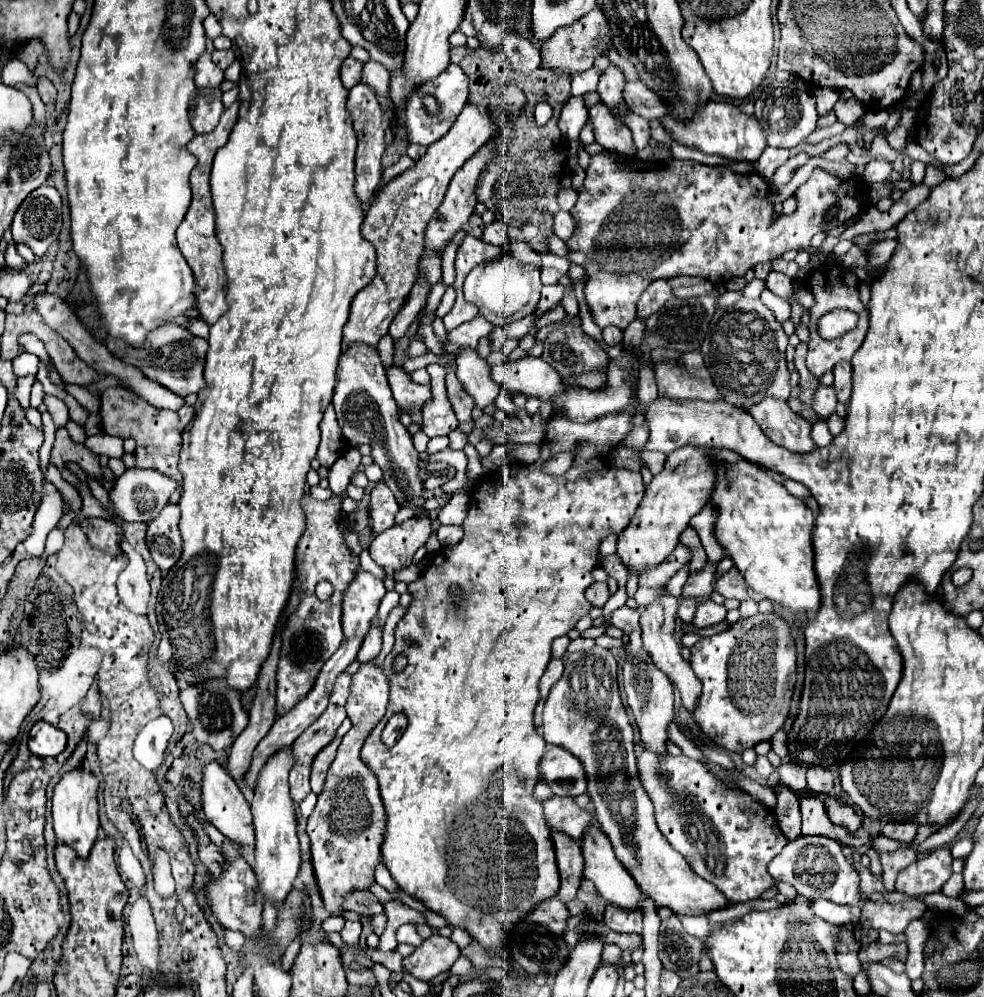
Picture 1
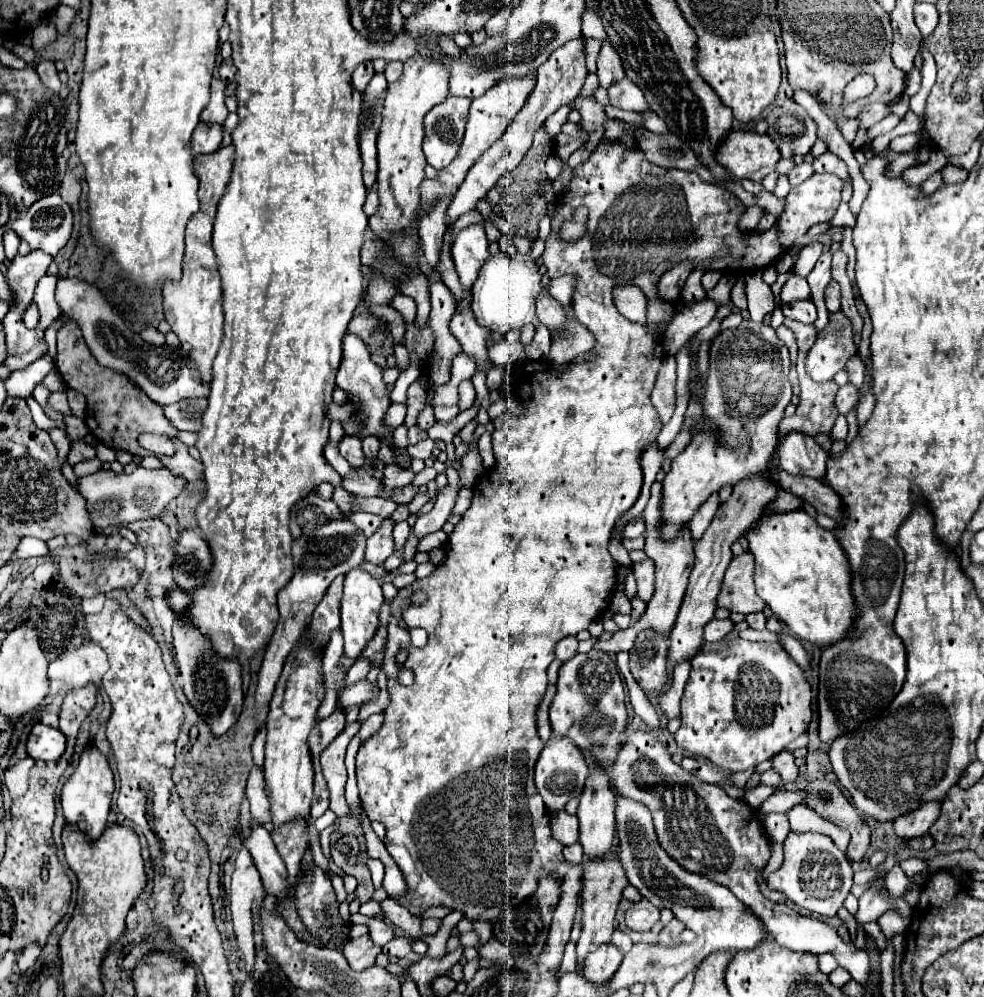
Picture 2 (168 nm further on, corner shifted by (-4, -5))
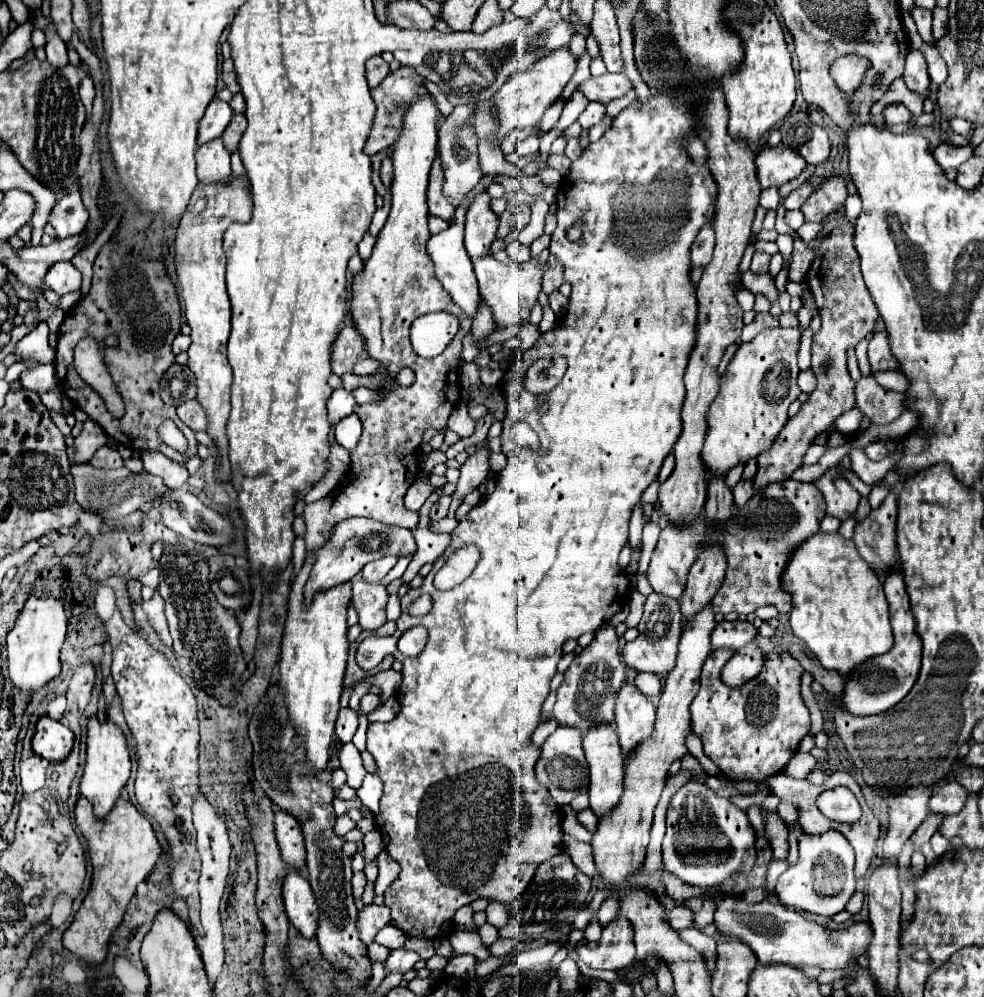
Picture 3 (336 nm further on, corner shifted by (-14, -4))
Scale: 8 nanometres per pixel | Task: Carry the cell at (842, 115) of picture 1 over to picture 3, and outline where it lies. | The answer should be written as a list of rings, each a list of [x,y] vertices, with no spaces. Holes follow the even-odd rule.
[[[891,103],[883,109],[883,119],[885,123],[907,123],[911,119],[911,113],[901,103]]]

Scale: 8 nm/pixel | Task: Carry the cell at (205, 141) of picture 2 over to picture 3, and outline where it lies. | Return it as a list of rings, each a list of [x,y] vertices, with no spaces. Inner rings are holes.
[[[217,137],[209,143],[203,143],[197,149],[197,177],[203,183],[221,181],[231,177],[229,151],[223,147],[223,141]]]

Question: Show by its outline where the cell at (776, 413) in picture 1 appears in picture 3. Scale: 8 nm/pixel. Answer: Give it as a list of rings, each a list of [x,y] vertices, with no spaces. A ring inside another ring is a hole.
[[[835,467],[825,471],[813,483],[825,497],[827,515],[833,515],[833,517],[839,517],[841,521],[845,521],[855,513],[861,495],[851,487],[851,483]]]

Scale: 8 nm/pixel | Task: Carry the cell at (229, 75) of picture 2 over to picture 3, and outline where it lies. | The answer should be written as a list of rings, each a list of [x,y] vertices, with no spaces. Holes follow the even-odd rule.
[[[225,59],[223,61],[221,75],[223,75],[225,85],[231,89],[231,93],[239,93],[239,81],[237,81],[237,73],[235,73],[235,67],[233,67],[233,61],[231,59]]]

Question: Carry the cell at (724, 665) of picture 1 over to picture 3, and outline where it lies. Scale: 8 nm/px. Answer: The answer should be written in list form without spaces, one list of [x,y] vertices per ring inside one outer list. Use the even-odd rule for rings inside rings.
[[[757,635],[755,645],[763,651],[761,673],[741,687],[729,687],[721,681],[721,667],[733,657],[731,649],[713,651],[701,673],[701,689],[691,703],[691,731],[703,741],[705,755],[731,779],[765,781],[781,773],[795,755],[799,741],[809,733],[811,717],[801,697],[801,663],[787,651]]]

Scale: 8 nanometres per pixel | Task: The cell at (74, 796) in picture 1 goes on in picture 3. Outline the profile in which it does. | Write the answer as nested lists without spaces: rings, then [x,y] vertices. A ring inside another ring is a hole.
[[[93,717],[89,721],[89,733],[87,733],[87,763],[83,769],[83,777],[79,783],[79,795],[85,797],[93,805],[95,817],[103,819],[117,803],[121,797],[123,787],[127,785],[131,771],[131,759],[129,759],[129,749],[125,743],[123,733],[113,721],[99,721]]]

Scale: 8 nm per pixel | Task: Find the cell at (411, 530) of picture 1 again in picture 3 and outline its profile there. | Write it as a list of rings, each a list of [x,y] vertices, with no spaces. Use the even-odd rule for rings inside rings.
[[[483,445],[475,455],[471,455],[465,465],[461,467],[461,477],[455,489],[455,497],[459,501],[465,499],[465,495],[469,495],[471,491],[475,491],[489,475],[489,449],[487,445]]]

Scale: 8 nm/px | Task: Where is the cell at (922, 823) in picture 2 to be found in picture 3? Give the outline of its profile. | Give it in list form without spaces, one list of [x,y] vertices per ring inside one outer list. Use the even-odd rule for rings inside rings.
[[[951,779],[935,789],[929,801],[929,813],[943,817],[957,815],[963,809],[965,799],[967,799],[967,791],[955,779]]]

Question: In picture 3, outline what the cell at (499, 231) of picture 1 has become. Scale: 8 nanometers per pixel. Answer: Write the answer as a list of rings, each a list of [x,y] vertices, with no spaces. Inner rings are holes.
[[[511,241],[511,243],[507,245],[507,253],[509,253],[509,257],[511,257],[513,261],[517,261],[517,263],[525,263],[525,261],[531,259],[529,247],[523,245],[521,241]]]

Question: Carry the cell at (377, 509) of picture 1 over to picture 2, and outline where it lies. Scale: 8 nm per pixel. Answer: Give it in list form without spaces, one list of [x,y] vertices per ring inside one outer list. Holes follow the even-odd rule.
[[[385,518],[381,528],[371,538],[367,538],[367,550],[365,550],[365,560],[367,562],[371,562],[375,566],[381,566],[389,558],[389,554],[393,554],[391,530],[393,530],[393,524],[391,524],[389,518]]]

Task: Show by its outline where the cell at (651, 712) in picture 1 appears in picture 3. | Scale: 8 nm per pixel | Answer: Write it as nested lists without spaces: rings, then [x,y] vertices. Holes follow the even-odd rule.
[[[651,593],[643,605],[643,617],[639,623],[639,637],[633,643],[627,643],[623,647],[623,659],[627,667],[635,671],[649,671],[657,675],[665,675],[675,665],[677,657],[677,643],[681,635],[681,611],[677,599],[667,599],[665,595]]]

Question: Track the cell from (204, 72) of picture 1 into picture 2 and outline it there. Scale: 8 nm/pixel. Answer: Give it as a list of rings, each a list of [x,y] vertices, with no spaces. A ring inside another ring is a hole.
[[[213,80],[211,82],[211,100],[201,112],[201,122],[207,124],[223,124],[227,118],[227,106],[225,106],[225,96],[223,96],[225,84],[223,80]]]

